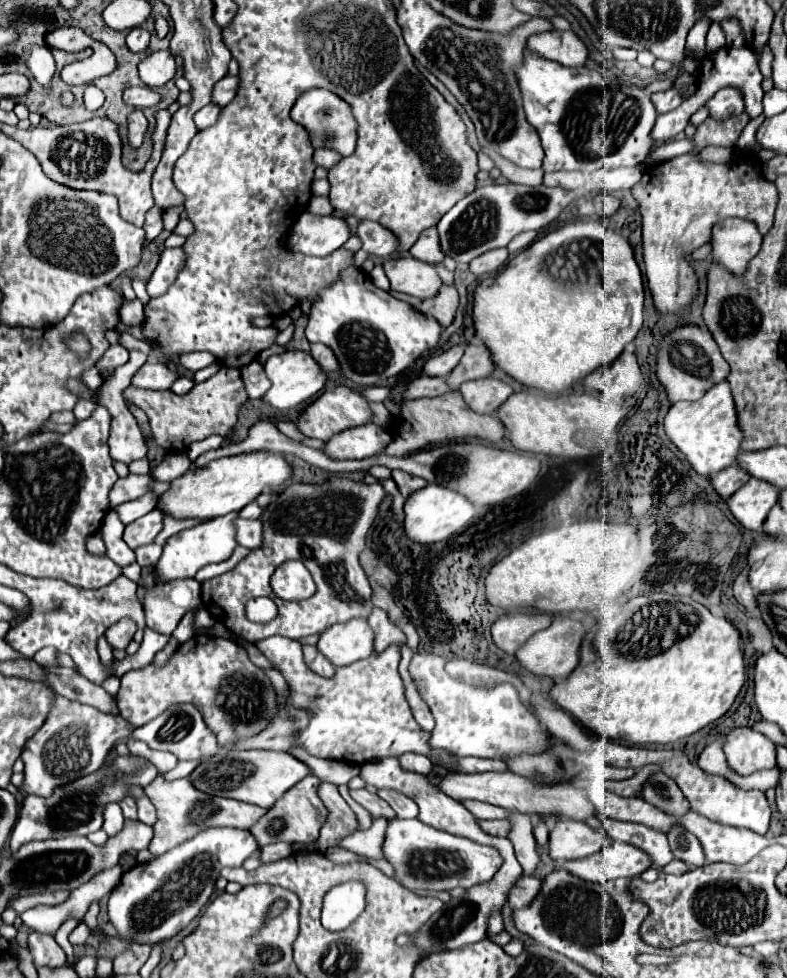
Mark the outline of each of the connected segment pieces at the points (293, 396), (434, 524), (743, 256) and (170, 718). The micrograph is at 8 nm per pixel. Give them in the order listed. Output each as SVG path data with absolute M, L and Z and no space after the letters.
M284 351L280 355L272 355L264 363L264 371L268 375L270 389L264 393L262 401L280 411L294 409L300 403L308 401L312 395L316 395L324 387L324 381L326 381L326 375L322 373L322 369L318 369L318 363L312 359L310 353L304 353L304 351Z
M426 485L412 493L404 503L404 527L406 535L418 543L438 543L448 539L452 533L462 531L464 525L474 517L476 507L458 491L452 491L442 485Z
M730 217L714 225L712 259L724 263L732 273L742 273L746 263L760 251L762 235L748 219Z
M190 703L174 705L174 707L166 709L166 713L158 715L154 721L134 729L132 737L138 741L144 741L150 749L170 751L178 759L200 759L200 757L206 759L206 757L212 757L220 751L214 733L204 725L198 709L194 709L194 705L190 705Z

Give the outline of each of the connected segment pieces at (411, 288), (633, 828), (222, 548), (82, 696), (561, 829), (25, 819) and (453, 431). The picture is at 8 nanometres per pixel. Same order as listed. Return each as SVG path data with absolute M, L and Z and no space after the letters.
M398 257L384 261L382 267L390 279L390 287L398 293L414 295L418 299L430 299L440 293L442 279L430 263L412 257Z
M600 817L600 821L606 833L612 837L612 841L624 841L646 851L652 857L654 867L664 867L666 863L674 859L670 853L666 835L662 831L656 831L642 823L616 821L616 819L606 819L606 817Z
M228 513L222 517L214 517L210 521L204 521L192 529L184 529L176 535L172 535L164 543L164 553L156 565L156 571L160 573L160 581L172 581L172 579L186 579L194 577L204 565L210 563L220 563L230 559L232 551L236 549L236 525L234 521L238 519L238 513Z
M42 667L42 675L48 677L48 683L52 685L52 689L62 697L94 705L104 713L114 713L114 715L118 713L118 707L112 701L112 695L108 695L100 685L94 685L82 679L82 675L78 675L74 669Z
M562 819L550 831L548 853L552 859L572 861L572 859L590 857L592 853L598 853L598 849L604 849L610 843L612 843L610 837L600 829L594 829L584 821Z
M128 755L128 757L116 757L112 767L100 769L98 773L92 773L90 777L80 777L74 781L74 785L64 785L62 789L56 789L50 799L38 799L38 797L26 797L20 807L18 821L12 829L9 838L9 846L15 853L20 845L34 839L62 839L70 835L88 835L92 831L98 831L102 827L102 809L108 801L122 801L126 795L126 787L138 785L144 787L158 775L158 769L142 757Z
M450 391L446 395L434 397L434 399L414 399L414 401L404 401L400 417L394 421L392 427L394 441L384 449L384 453L402 457L406 453L418 451L428 443L440 443L440 441L454 441L454 439L466 439L466 437L480 437L490 443L500 441L506 435L506 429L502 421L494 415L480 415L474 413L460 391Z

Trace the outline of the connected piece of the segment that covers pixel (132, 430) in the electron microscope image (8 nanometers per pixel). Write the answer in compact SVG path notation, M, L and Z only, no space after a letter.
M130 351L130 359L126 365L118 367L114 371L114 381L110 381L110 385L106 385L106 389L98 389L98 401L102 401L102 405L110 405L110 413L114 413L112 417L112 427L110 427L110 439L108 439L108 445L110 445L110 455L114 461L122 461L126 465L130 465L132 461L136 459L144 459L146 453L148 453L148 447L144 443L144 437L140 433L140 427L134 419L134 415L128 411L126 403L124 403L124 397L122 397L122 391L126 387L130 387L130 379L132 375L142 367L142 353L140 351Z

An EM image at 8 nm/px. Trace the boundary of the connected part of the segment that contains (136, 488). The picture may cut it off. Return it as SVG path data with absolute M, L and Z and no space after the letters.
M128 475L124 479L118 479L110 491L110 503L112 507L126 503L126 501L134 501L142 495L146 495L148 491L152 491L158 499L168 491L170 481L156 481L150 475Z

